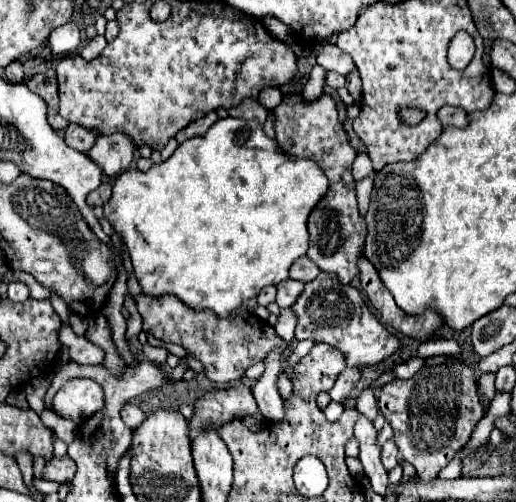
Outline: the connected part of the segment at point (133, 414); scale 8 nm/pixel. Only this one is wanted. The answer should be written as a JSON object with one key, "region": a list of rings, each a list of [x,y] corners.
{"region":[[[126,404],[124,410],[122,410],[122,420],[124,420],[130,428],[136,428],[136,426],[144,420],[144,412],[142,412],[138,406],[134,406],[134,404]]]}

